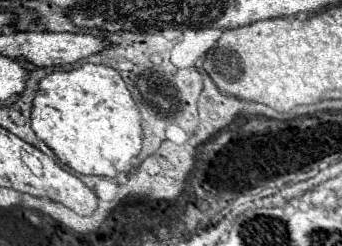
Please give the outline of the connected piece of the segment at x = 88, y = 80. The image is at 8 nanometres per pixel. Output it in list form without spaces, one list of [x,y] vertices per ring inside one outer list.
[[[83,64],[71,72],[51,72],[41,78],[31,108],[31,128],[55,156],[77,174],[95,174],[115,178],[119,172],[131,170],[131,160],[141,152],[143,130],[139,122],[139,108],[131,98],[123,78],[117,70],[103,64]]]

